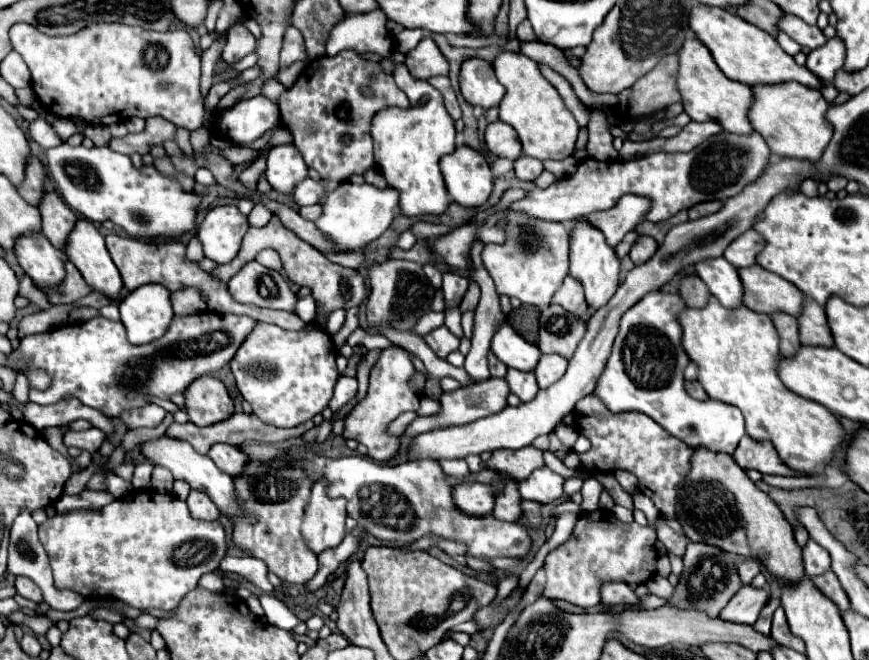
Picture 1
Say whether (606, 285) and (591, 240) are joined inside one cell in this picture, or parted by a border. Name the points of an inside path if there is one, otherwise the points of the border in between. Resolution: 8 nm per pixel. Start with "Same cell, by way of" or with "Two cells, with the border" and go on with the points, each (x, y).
Same cell, by way of (593, 263)

